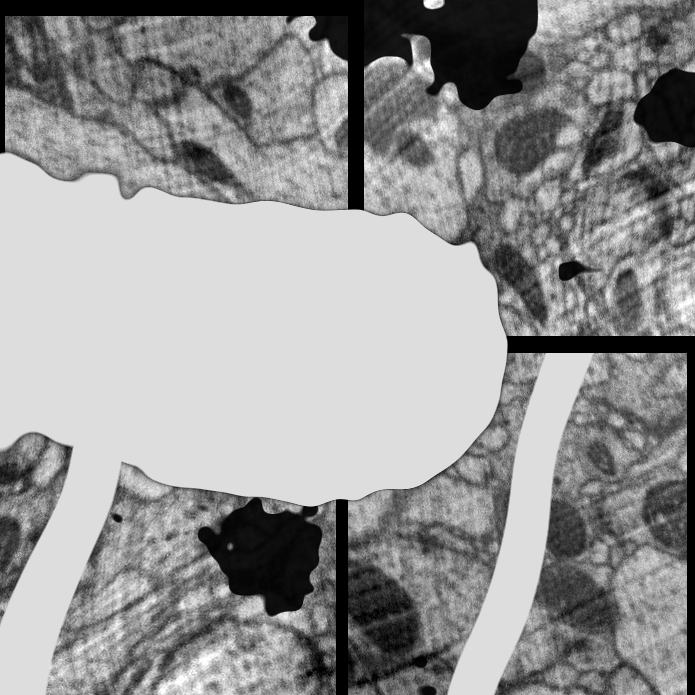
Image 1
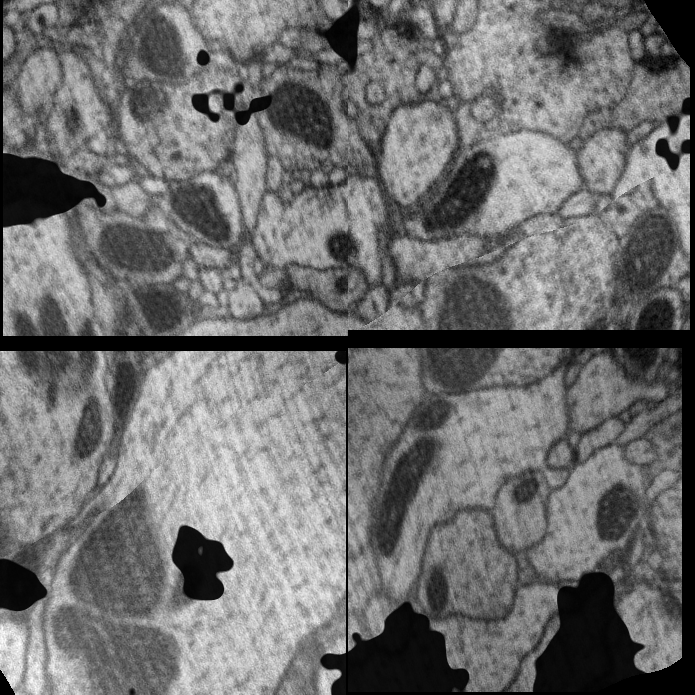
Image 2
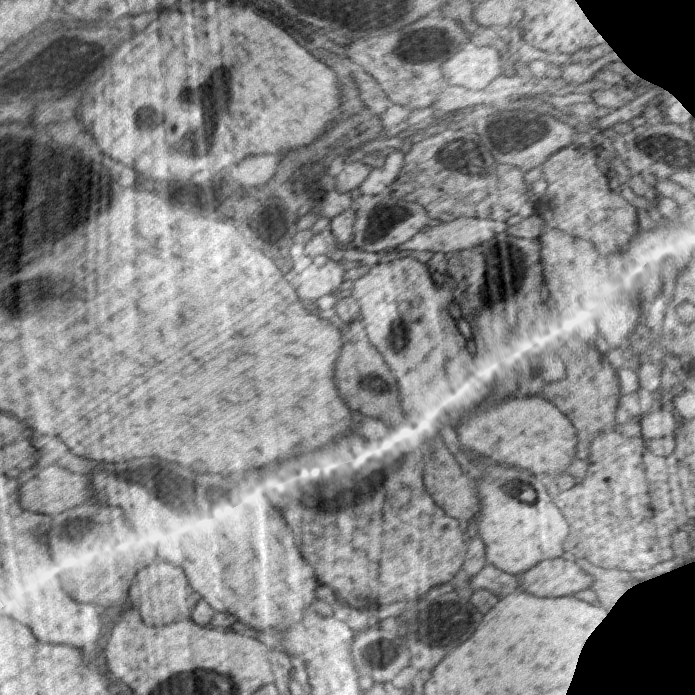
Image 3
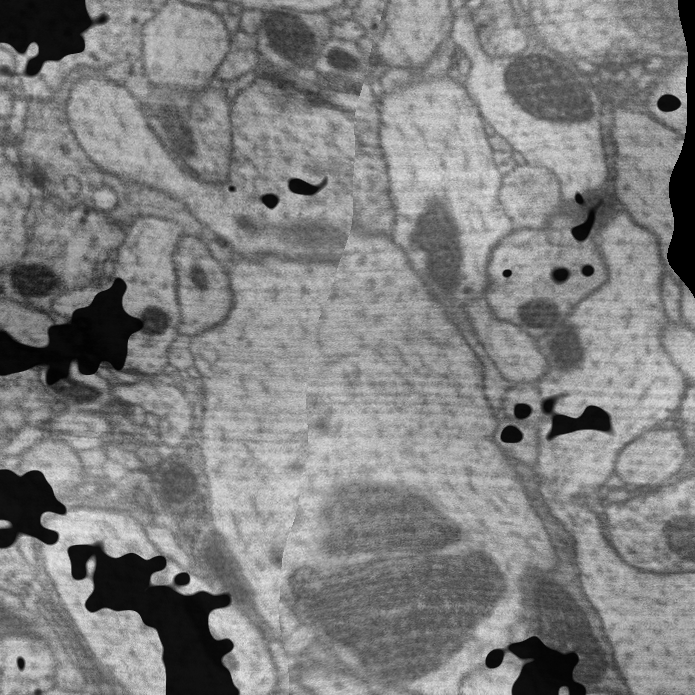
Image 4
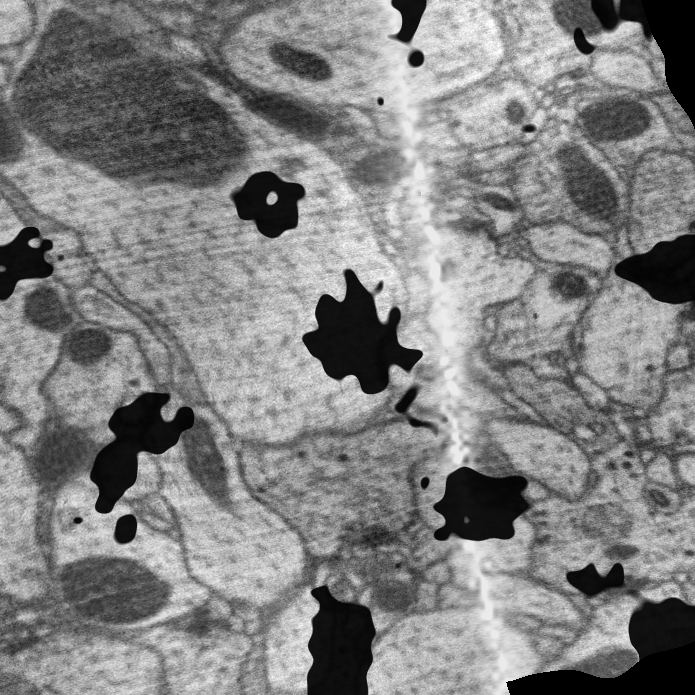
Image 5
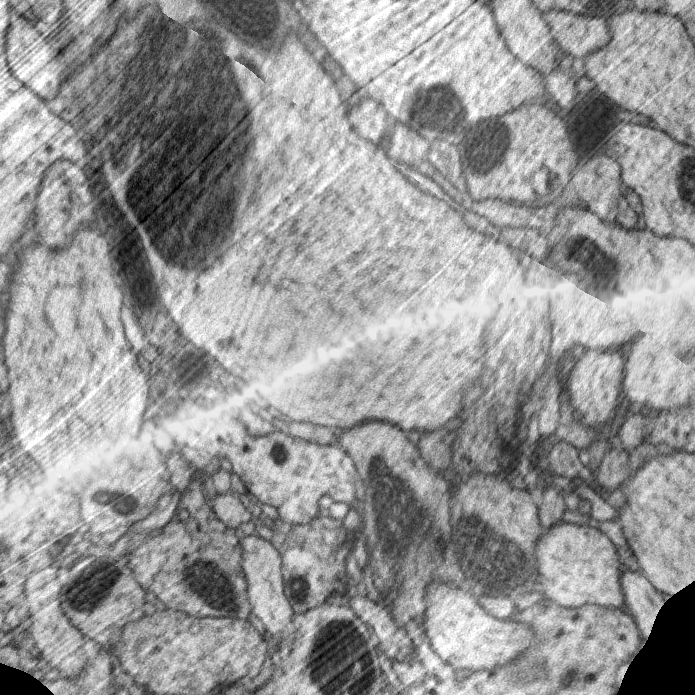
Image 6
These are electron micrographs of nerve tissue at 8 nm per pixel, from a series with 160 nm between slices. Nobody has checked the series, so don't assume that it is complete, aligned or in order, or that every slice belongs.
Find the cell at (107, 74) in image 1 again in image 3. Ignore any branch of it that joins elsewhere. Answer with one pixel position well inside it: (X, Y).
(18, 456)

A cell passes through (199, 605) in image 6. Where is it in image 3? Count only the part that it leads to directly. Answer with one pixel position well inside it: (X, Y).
(448, 174)

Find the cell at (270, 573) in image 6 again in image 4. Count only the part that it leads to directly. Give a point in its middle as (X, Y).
(33, 329)

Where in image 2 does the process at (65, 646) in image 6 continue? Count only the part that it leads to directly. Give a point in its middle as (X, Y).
(38, 82)

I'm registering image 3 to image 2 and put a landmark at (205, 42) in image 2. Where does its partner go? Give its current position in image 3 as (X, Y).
(530, 178)

